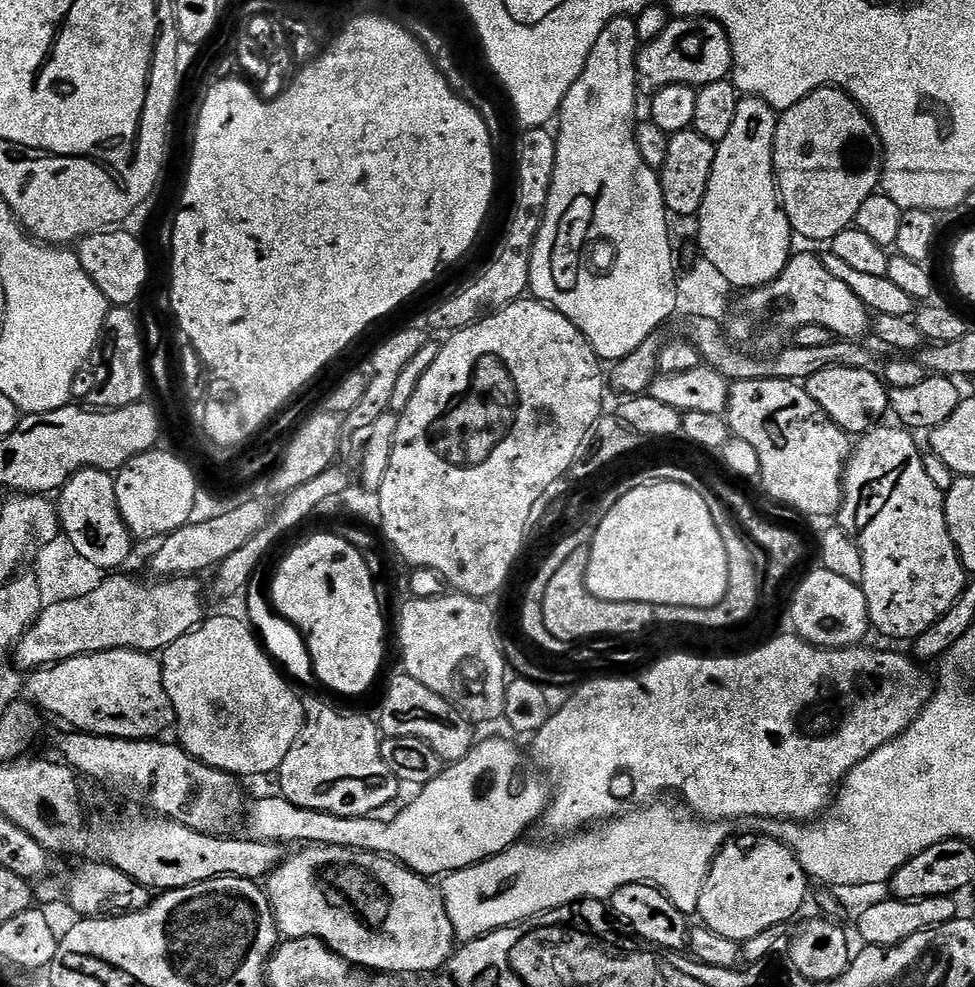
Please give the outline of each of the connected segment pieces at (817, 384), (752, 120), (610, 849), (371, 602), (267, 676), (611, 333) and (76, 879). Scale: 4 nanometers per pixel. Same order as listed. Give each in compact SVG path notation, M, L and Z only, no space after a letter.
M834 366L830 370L818 370L818 374L806 381L810 398L826 410L826 414L843 432L863 434L877 427L884 415L889 415L889 389L879 375L875 376L872 368L847 368Z
M744 96L737 99L730 130L726 138L716 144L714 172L710 174L710 186L706 186L706 198L702 198L698 213L699 255L708 260L736 290L751 290L774 282L794 255L794 233L784 203L780 201L776 173L771 170L724 172L735 162L736 156L744 160L756 160L761 156L764 162L771 161L777 119L778 114L762 102L762 98Z
M683 803L660 804L629 810L619 818L597 822L583 830L565 835L551 848L548 844L524 844L517 842L505 852L499 852L489 860L478 862L469 868L447 873L439 885L440 896L450 914L457 941L477 940L488 932L521 924L555 908L566 908L580 900L611 901L614 890L622 890L627 884L649 884L658 889L682 914L695 917L698 913L698 898L708 877L708 867L720 853L720 848L730 839L729 825L724 822L709 822L697 818Z
M335 534L329 536L312 536L305 544L300 544L284 561L280 564L276 576L271 577L270 591L272 594L272 603L275 611L279 612L284 619L290 621L300 631L304 638L304 644L308 648L308 653L312 659L312 670L317 681L321 680L332 692L341 692L344 696L360 696L376 680L376 675L380 672L380 667L384 664L384 612L382 602L376 593L377 581L370 574L370 570L364 561L364 553L360 552L350 542L346 542L342 537Z
M216 616L213 620L212 617L205 619L199 628L196 628L193 632L187 632L185 636L178 638L178 642L174 642L169 648L164 649L162 653L164 685L166 686L166 694L172 703L175 727L177 729L180 727L178 743L188 755L195 760L202 761L206 766L217 768L220 772L227 772L228 775L237 778L243 778L243 776L268 776L271 772L272 775L279 773L286 754L290 754L290 746L294 746L298 734L304 729L304 700L301 697L296 697L295 690L297 691L297 689L282 675L281 669L277 667L272 657L262 647L261 641L254 635L253 629L243 619L241 620L235 620L232 616Z
M616 16L610 22L606 22L602 34L598 34L598 42L594 42L594 50L590 50L590 54L586 58L586 66L582 70L578 82L574 82L574 86L570 86L558 113L560 129L555 129L554 132L556 161L554 162L552 185L546 202L544 221L536 235L530 258L528 287L531 295L535 299L541 300L543 304L548 304L554 310L558 310L566 318L570 318L570 322L574 322L574 326L578 326L578 330L582 330L586 342L590 342L596 355L604 362L625 360L630 354L634 354L634 350L638 350L638 346L642 346L642 342L657 335L661 331L659 328L675 314L676 298L678 298L678 271L676 272L676 264L672 261L672 236L668 233L670 213L668 207L664 205L657 169L651 168L646 162L646 158L642 158L642 150L638 150L638 142L636 141L636 125L638 123L638 117L636 117L636 96L638 97L636 53L640 51L641 47L642 41L636 29L635 19L631 16Z
M103 862L88 863L92 864L86 865L85 868L68 868L61 876L56 876L57 874L41 876L34 884L35 899L41 905L56 904L59 900L65 900L80 918L125 916L142 910L147 904L152 903L153 893L143 888L134 878L130 878L130 874L122 874L122 870Z

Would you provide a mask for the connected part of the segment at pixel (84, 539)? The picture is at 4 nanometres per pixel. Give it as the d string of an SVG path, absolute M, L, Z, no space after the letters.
M83 468L75 472L58 493L58 515L62 534L74 544L75 549L78 550L79 554L82 554L83 558L89 562L94 562L103 570L123 569L124 563L132 552L134 537L120 513L118 494L116 493L116 478L113 473L103 472L97 468Z

